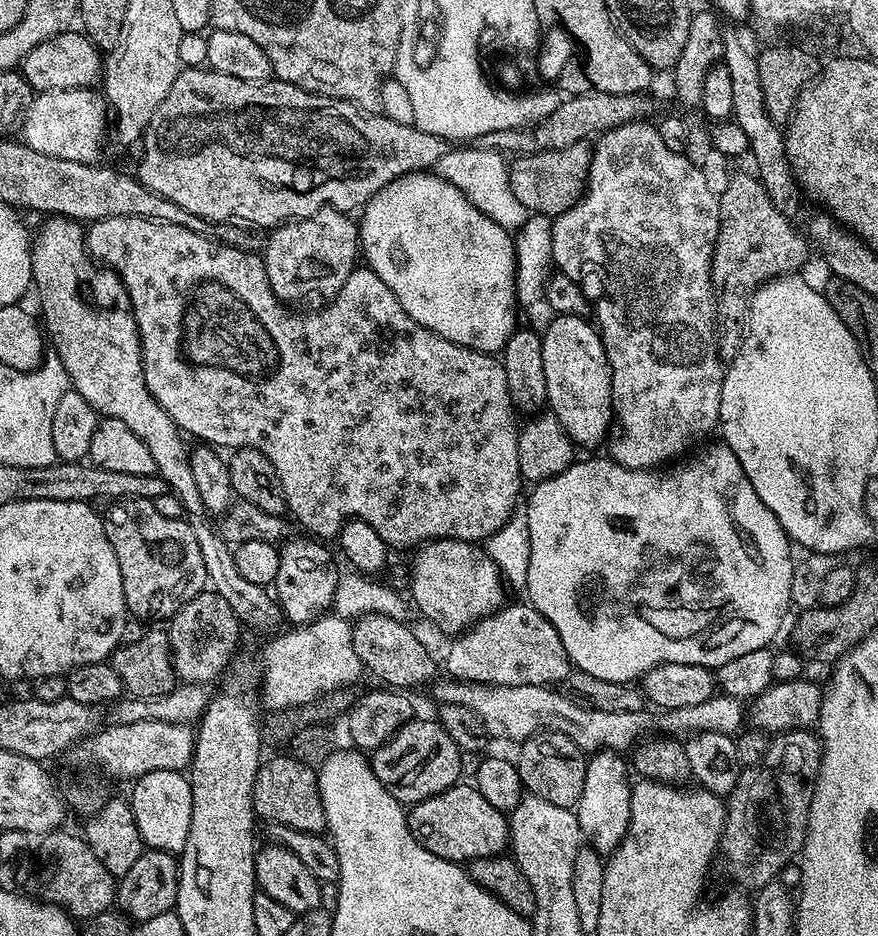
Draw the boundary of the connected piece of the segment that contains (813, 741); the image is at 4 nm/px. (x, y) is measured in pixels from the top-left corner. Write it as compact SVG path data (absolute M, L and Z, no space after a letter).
M812 730L781 732L769 743L766 758L761 764L741 771L734 790L726 797L726 822L724 837L720 839L720 852L728 872L745 889L759 890L771 880L777 879L786 865L793 863L804 851L804 839L808 833L812 791L816 789L816 775L820 773L822 745L819 735Z

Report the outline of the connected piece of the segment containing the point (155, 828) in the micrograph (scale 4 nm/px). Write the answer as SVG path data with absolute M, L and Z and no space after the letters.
M154 770L131 785L130 803L145 849L178 854L186 846L192 813L192 782L183 771Z

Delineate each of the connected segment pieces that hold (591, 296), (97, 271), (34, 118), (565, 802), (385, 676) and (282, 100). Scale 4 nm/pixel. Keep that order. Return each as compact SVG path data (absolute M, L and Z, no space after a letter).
M637 122L620 125L603 133L595 141L584 195L580 197L577 204L570 206L570 210L566 210L561 216L552 220L552 263L565 276L578 284L584 292L584 297L589 300L594 316L596 312L594 324L608 350L608 364L612 368L614 424L617 429L620 427L620 433L616 437L615 435L611 437L611 440L613 439L611 459L627 468L656 470L683 457L689 450L695 449L701 443L699 440L711 428L717 427L720 419L720 399L726 364L720 359L718 351L717 289L712 283L712 255L716 249L716 239L720 230L718 192L717 189L712 189L712 184L708 181L707 174L704 173L705 169L701 165L691 164L684 153L668 149L666 142L662 142L659 127L655 123L650 123Z
M49 215L45 220L48 221L41 226L37 236L35 233L32 240L32 283L34 296L36 292L37 298L40 299L39 315L42 317L43 331L50 341L51 351L59 356L66 370L71 391L82 394L82 398L86 398L86 402L90 402L90 406L101 417L118 418L118 422L126 422L126 426L130 426L130 430L134 430L134 434L138 434L138 438L146 442L150 454L154 454L157 473L166 480L171 491L179 496L183 511L188 513L186 519L194 530L194 538L198 541L202 562L207 570L209 587L229 603L241 623L268 628L277 621L280 622L282 618L280 607L269 591L238 574L235 553L231 545L221 537L211 513L206 510L206 506L202 506L198 486L194 486L190 452L189 449L184 449L185 437L176 427L176 423L162 410L162 406L154 402L147 386L144 385L144 356L140 352L140 332L136 329L136 319L132 313L132 303L126 286L111 268L97 264L89 256L88 248L84 244L85 229L77 221L69 220L67 216L53 215Z
M75 88L74 90L37 92L33 95L30 106L24 115L22 140L34 150L38 150L38 154L50 154L54 158L70 158L70 162L96 164L100 156L100 143L104 140L104 127L107 124L109 127L110 112L99 91L92 88Z
M538 732L528 740L519 741L518 748L520 753L514 756L514 763L525 789L531 795L546 798L546 802L554 802L554 806L575 809L586 782L588 756L584 751L561 732Z
M370 614L369 616L361 616L352 625L352 641L354 642L354 650L358 653L358 658L363 662L365 669L369 673L373 672L377 676L381 685L394 688L397 690L412 690L408 688L416 688L419 684L424 684L428 679L431 681L437 675L436 664L438 668L438 660L428 653L428 648L407 628L407 623L401 620L395 620L393 616L383 616L382 614Z
M207 66L201 68L185 67L176 76L174 86L170 86L170 94L162 98L162 106L154 110L150 122L144 127L144 134L140 148L140 165L134 169L139 181L148 187L154 194L169 199L183 210L188 210L194 215L200 216L207 222L241 221L251 224L260 230L271 230L279 225L286 224L290 220L301 220L307 216L313 216L323 208L337 208L340 212L351 213L352 208L359 209L362 204L361 198L367 198L376 192L382 185L388 184L394 178L405 176L410 172L422 172L435 169L437 162L450 150L449 141L443 140L438 134L426 134L421 128L412 125L402 125L391 121L383 114L377 115L376 132L352 132L356 128L356 120L360 124L368 124L372 120L373 113L338 98L320 96L317 92L307 92L293 84L287 84L278 79L270 79L259 84L246 82L242 78L230 78L230 74L213 72Z

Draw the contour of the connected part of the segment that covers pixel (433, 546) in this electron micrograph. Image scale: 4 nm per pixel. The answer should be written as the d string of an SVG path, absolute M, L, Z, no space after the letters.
M430 540L426 544L419 545L419 547L415 549L414 555L416 555L416 557L413 558L412 564L410 563L410 593L412 592L412 600L413 600L413 601L411 600L411 603L414 605L414 608L415 608L414 603L416 603L417 610L420 611L421 614L424 615L425 618L428 619L429 622L432 623L434 627L441 628L441 630L444 632L452 632L451 634L459 634L468 631L468 629L471 628L472 625L478 623L480 620L485 620L485 618L487 618L490 614L494 614L496 611L499 610L499 608L504 607L506 603L506 597L504 597L504 588L506 589L506 581L504 577L500 575L500 567L496 565L495 562L492 561L492 559L490 559L490 557L488 557L487 551L485 551L485 549L481 547L479 543L470 540Z

